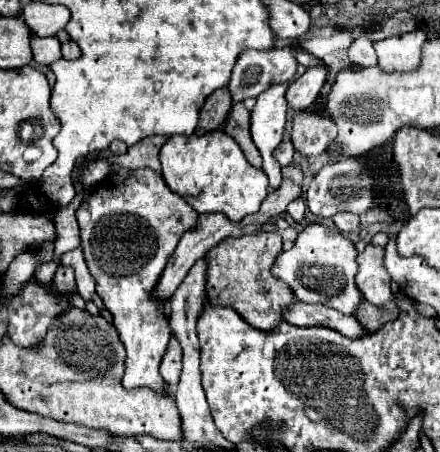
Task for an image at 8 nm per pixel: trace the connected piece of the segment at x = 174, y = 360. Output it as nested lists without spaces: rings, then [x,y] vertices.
[[[172,337],[168,343],[168,351],[164,353],[164,359],[160,363],[160,375],[170,385],[170,389],[176,387],[180,379],[180,371],[182,371],[182,351],[180,351],[180,343]]]

